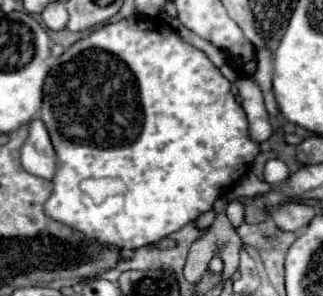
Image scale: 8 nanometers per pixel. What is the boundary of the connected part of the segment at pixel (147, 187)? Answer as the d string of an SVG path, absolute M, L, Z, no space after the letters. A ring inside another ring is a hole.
M129 18L113 24L105 24L103 28L95 30L91 36L75 42L71 48L67 48L53 64L47 80L45 80L45 98L43 106L39 112L39 118L45 122L55 152L57 152L57 172L53 178L53 194L45 202L45 214L71 226L73 230L79 230L87 234L89 238L103 242L103 244L113 244L119 246L121 250L137 250L141 246L149 246L159 242L159 238L165 238L177 230L181 230L187 222L199 218L203 212L211 210L213 202L223 194L225 186L227 190L235 182L235 172L239 170L249 170L253 158L259 154L259 144L253 142L247 134L247 116L243 108L235 102L231 94L231 84L229 80L213 66L213 62L195 46L187 44L183 38L177 36L169 26L163 26L163 20L157 18ZM101 178L113 178L115 180L115 192L107 198L91 198L81 184L85 180L101 180Z

